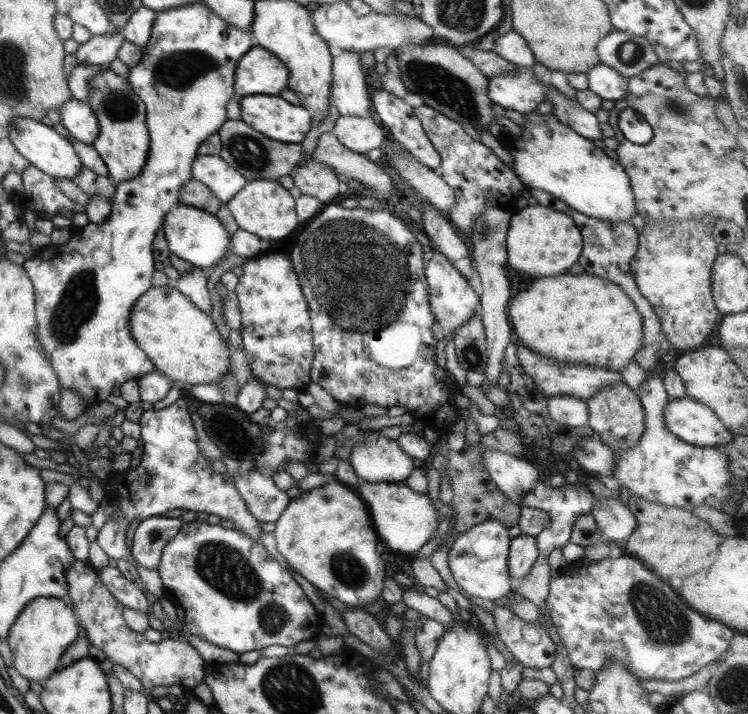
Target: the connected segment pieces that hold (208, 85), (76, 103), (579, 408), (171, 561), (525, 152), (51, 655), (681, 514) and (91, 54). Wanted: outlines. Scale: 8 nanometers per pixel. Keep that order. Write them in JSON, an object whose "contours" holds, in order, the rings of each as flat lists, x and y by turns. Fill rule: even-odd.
{"contours":[[[202,2,196,4,183,5,161,11,155,14,154,25,152,27,151,37,147,44,146,50,143,51,142,60,132,68,129,69,129,82,136,96,144,102,147,112,147,127,149,130,150,147,147,157,147,163,144,165,140,176,135,176,132,180,125,180,119,182,115,195,113,196,112,212,110,218,102,224,94,224,89,222,85,227,75,230,71,235,69,242,63,245,51,245,44,249,43,256,26,260,22,265,27,272,28,278,33,282,35,290,35,311,37,314,39,342,45,350,45,355,52,370,56,371,58,376,58,384,61,390,72,390,76,396,80,396,88,410,89,407,95,404,106,402,106,400,114,393,117,393,118,388,129,381,138,381,142,377,154,372,154,364,148,360,148,356,135,343,134,337,130,330,130,315,131,309,136,304,136,301,147,290,153,287,152,277,157,271,154,269,153,242,156,232,163,228,164,219,167,212,171,208,180,204,179,194,182,185,192,179,193,164,198,157,198,150,200,145,213,134,216,134,222,125,229,119,227,117,227,104,231,101,230,98,234,96,235,92,235,72,238,66,238,61,255,45,254,36,250,30,243,31,236,28,234,25,227,24,221,20,210,8,207,8]],[[73,98,58,108,61,124,76,140,91,145,100,132,98,119,88,102]],[[572,396,548,397,549,414,555,422,566,426,584,426,589,421,589,406]],[[198,520,184,523,181,531,163,548,157,571,167,595,185,610,184,630,189,635,239,655,274,644,293,648,300,642,317,639,325,625,322,614,288,570,266,551,260,540,252,540,238,529]],[[537,111,526,114,528,122,522,125,522,139,507,135,501,141,513,158,513,171,527,188,538,189,563,200,570,208,604,222,630,222,637,213,636,199,632,190,631,180,624,167,616,160,609,158,605,152,596,147,590,139,580,136,574,129,560,124,550,113,538,115]],[[38,597,23,607,10,629,7,641,14,657,14,668,28,681,44,682,56,672,58,661,78,639,78,619,67,599]],[[634,495,628,500,628,506,630,506,632,514,636,516,638,526,632,536,624,541,624,553,628,552,630,556,642,560,642,564,646,564,646,568,660,574,662,578,680,576,680,574,696,574,696,572,708,568,710,564,714,564,714,560,718,558,718,548,724,538,722,536,718,538,718,532,710,530,708,522,690,516,688,510,678,510,676,507,664,510,664,508]],[[121,32,108,33,107,35,92,35,88,42,79,45,74,56,80,63,106,65,118,58,118,51,124,44,125,37]]]}

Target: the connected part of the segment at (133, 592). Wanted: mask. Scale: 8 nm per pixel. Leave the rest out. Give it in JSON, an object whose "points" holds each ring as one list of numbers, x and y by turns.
{"points":[[110,565,97,570,101,583,118,599,126,608,134,608,144,613,151,612,148,600,140,588,132,581,127,580,118,567]]}

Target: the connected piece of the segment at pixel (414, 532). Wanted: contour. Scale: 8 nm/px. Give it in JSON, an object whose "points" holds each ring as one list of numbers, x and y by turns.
{"points":[[359,479,358,496,366,504,377,535,394,552,414,556,432,538,438,528,439,513,427,494,418,494,404,482,378,482,372,484]]}

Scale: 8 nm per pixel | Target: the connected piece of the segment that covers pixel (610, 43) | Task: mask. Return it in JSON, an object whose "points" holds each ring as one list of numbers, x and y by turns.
{"points":[[616,30,598,41,598,54,602,64,627,78,660,63,656,51,645,38]]}

